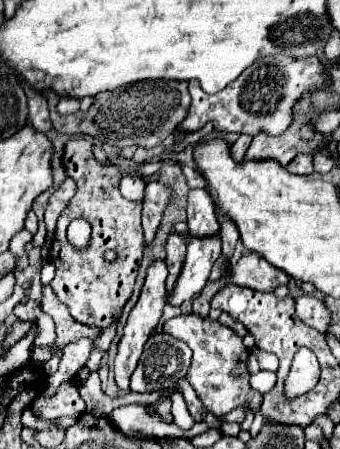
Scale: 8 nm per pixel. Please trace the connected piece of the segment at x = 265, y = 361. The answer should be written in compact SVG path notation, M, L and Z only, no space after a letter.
M253 346L253 348L251 348L251 354L255 354L255 358L259 360L261 370L277 372L277 368L279 368L279 360L277 360L277 356L275 356L275 354L269 354L269 352L265 352L265 350L257 348L257 346Z

